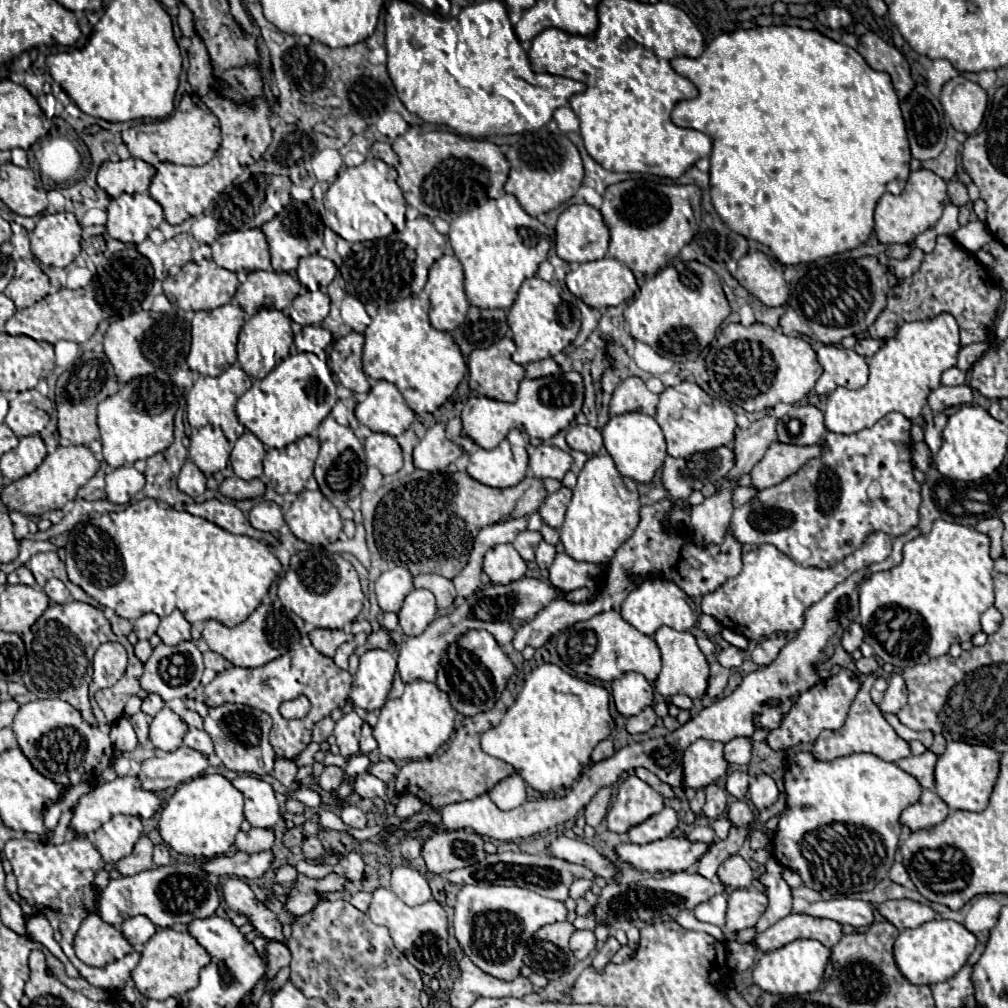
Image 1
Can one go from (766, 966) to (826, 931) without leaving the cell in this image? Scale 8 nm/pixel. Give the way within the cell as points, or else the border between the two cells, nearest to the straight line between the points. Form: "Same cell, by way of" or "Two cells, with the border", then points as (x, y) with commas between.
Two cells, with the border (759, 953), (769, 954), (779, 950), (782, 946), (787, 946), (790, 942), (794, 942), (794, 940), (801, 939), (818, 940), (826, 948), (831, 949)

